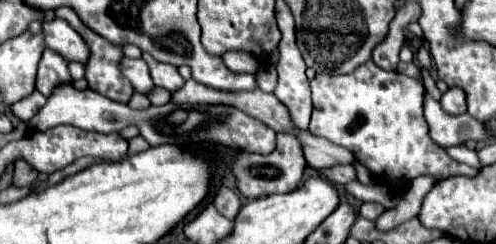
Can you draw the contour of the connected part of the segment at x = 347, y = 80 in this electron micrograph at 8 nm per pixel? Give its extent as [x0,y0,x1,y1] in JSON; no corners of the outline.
[310,60,478,196]

